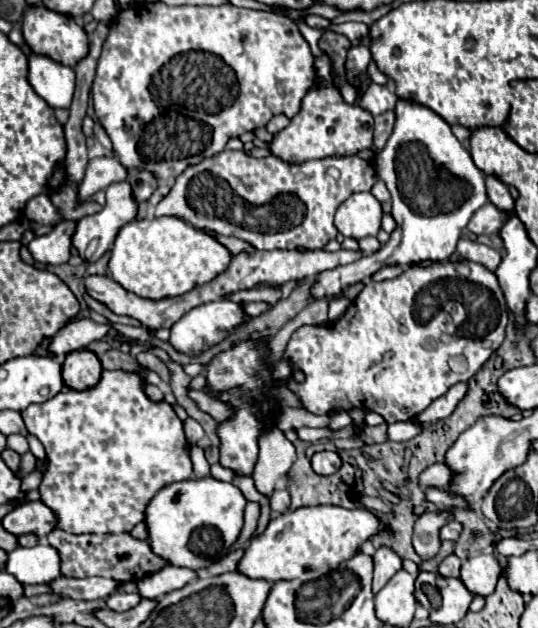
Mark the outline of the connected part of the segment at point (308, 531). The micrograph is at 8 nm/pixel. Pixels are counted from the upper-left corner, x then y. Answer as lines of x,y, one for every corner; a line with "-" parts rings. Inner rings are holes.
308,506
298,510
288,510
280,514
278,518
272,518
262,534
252,538
244,550
244,556
238,560
238,572
242,572
248,578
262,578
268,582
278,580
292,580
302,574
302,570
318,570
318,568
336,568
342,560
356,554
358,546
374,536
380,530
378,518
368,512
366,508
346,510
340,506

